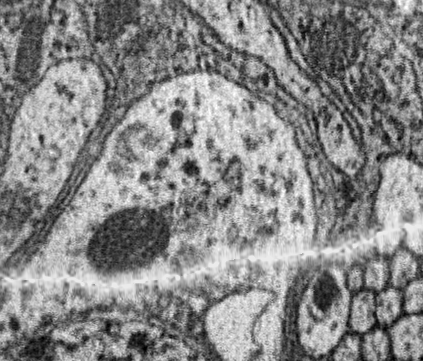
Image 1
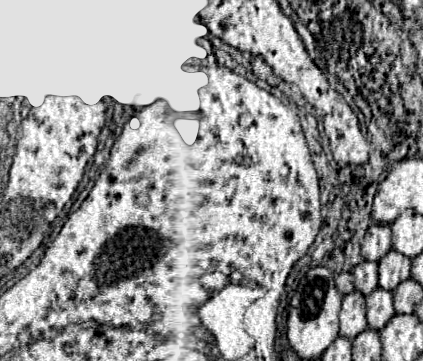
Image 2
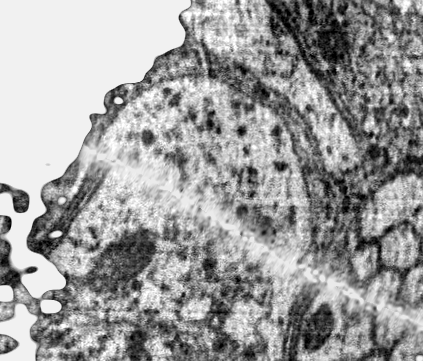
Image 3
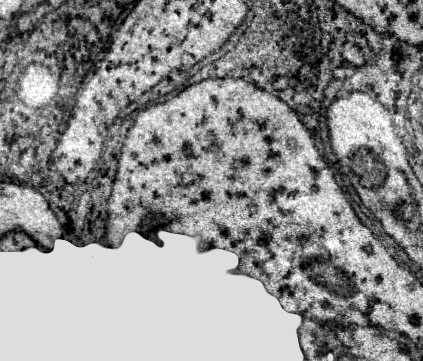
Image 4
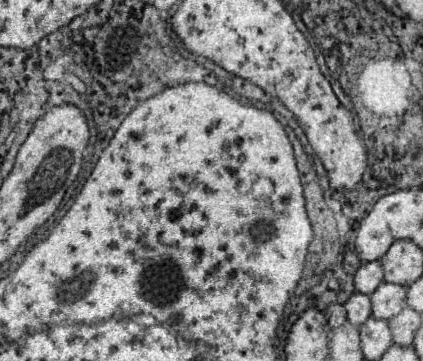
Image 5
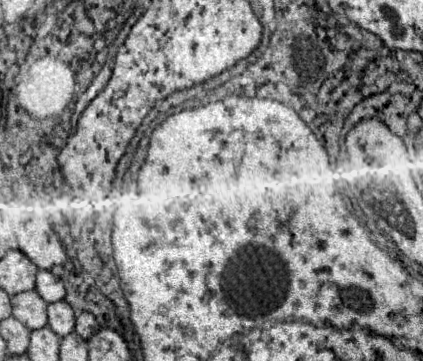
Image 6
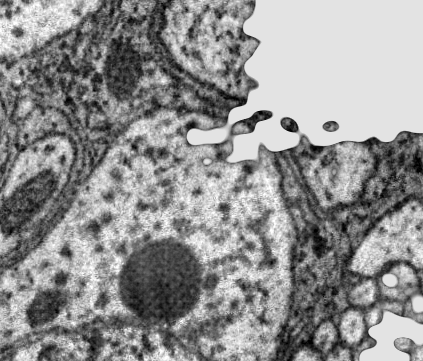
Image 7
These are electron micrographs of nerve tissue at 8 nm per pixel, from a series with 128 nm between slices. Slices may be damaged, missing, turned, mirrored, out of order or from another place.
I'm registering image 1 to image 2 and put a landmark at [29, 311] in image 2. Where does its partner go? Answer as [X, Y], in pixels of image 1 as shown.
[36, 300]

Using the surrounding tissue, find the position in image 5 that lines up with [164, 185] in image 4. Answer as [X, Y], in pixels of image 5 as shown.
[258, 185]

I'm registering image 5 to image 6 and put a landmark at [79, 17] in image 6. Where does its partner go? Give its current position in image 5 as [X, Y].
[349, 18]

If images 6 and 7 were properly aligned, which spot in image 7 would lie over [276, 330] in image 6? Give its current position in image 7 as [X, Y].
[140, 329]

